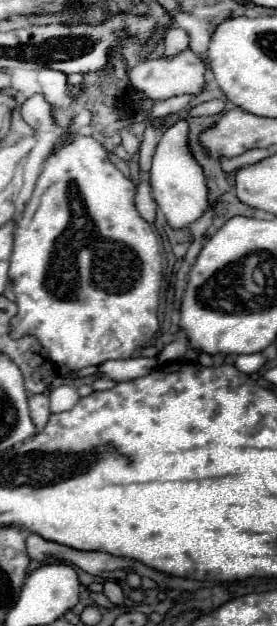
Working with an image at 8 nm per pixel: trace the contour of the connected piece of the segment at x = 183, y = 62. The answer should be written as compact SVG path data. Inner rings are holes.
M190 50L180 52L172 60L166 60L166 58L146 60L146 62L136 64L132 70L128 70L132 88L144 92L148 98L152 98L156 102L172 98L172 96L180 96L180 94L200 94L200 92L204 92L208 88L206 72L208 72L208 64L204 60L198 60L198 56L194 56L194 52L190 52Z

